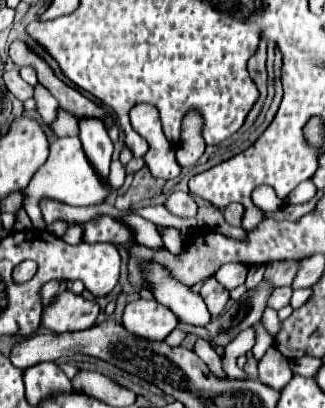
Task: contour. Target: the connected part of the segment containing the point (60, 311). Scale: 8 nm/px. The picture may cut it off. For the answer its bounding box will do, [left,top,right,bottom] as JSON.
[41,291,99,327]

